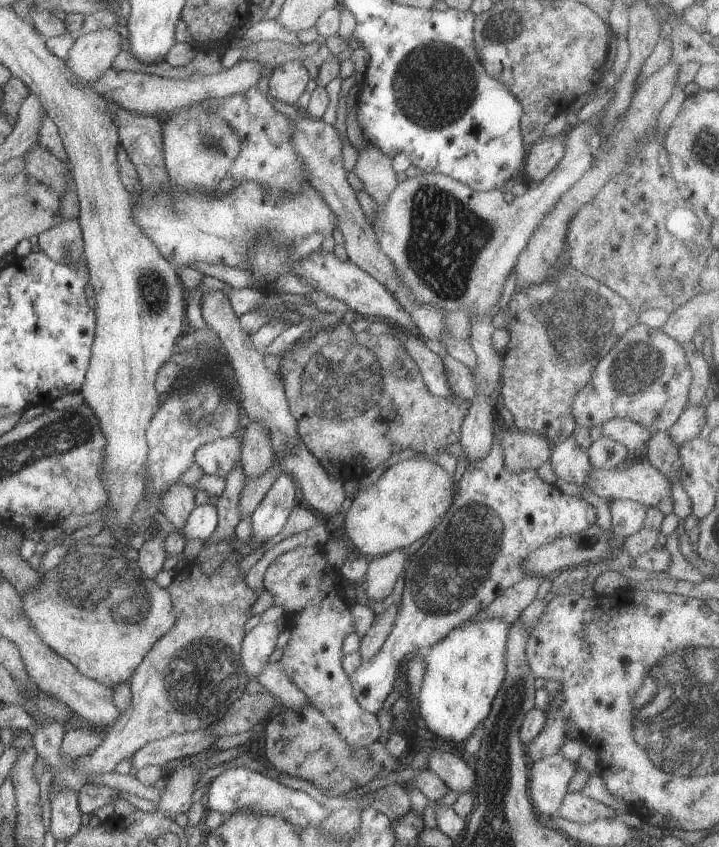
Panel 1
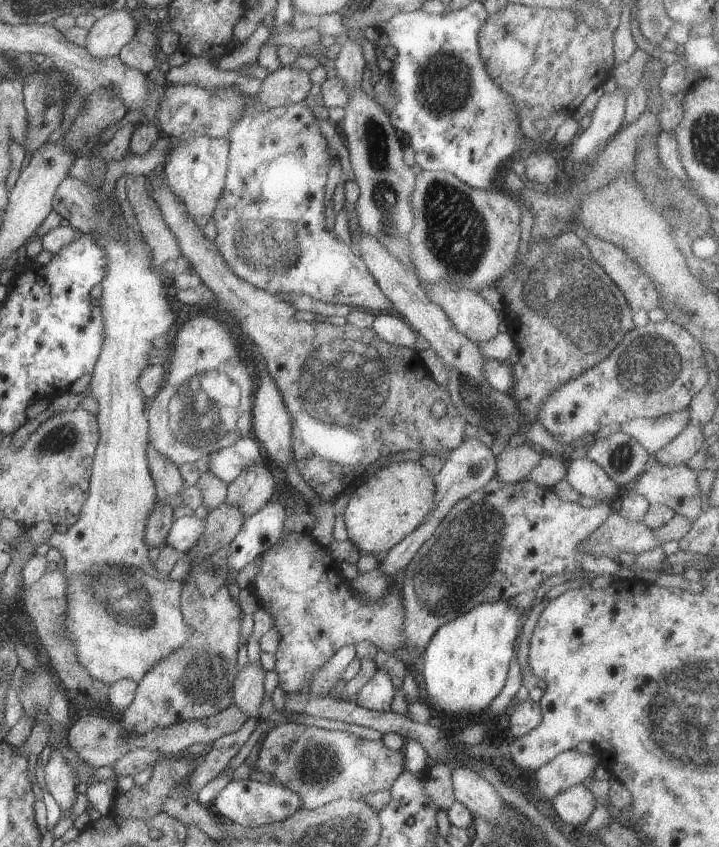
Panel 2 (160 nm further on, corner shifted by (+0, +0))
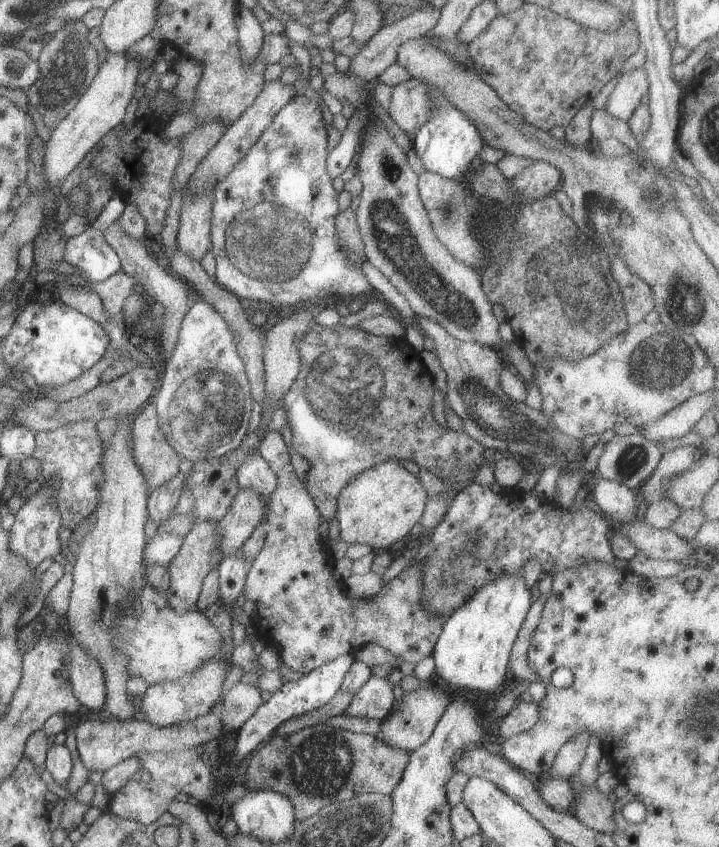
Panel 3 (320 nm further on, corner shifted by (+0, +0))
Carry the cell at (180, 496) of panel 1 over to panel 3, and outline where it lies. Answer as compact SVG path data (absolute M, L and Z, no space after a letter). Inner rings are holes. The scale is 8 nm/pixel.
M152 400L133 416L131 437L136 464L144 475L150 492L178 474L182 456L174 450L174 447L167 441L166 435L159 427L157 406L152 403Z

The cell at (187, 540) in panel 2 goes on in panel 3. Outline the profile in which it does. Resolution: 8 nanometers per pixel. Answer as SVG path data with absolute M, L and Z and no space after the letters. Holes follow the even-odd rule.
M176 533L156 534L147 540L143 552L144 570L154 567L167 567L169 562L178 554L184 536Z

